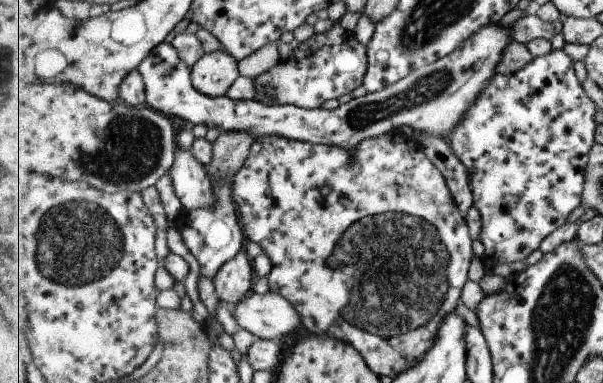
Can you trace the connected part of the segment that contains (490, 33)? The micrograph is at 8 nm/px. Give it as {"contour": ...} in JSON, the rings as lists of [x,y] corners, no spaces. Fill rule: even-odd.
{"contour":[[[513,24],[486,26],[448,57],[413,71],[396,85],[352,99],[330,111],[276,102],[266,106],[258,100],[234,101],[228,96],[208,97],[193,86],[191,68],[168,42],[156,46],[138,70],[145,83],[146,106],[168,114],[168,117],[178,117],[193,125],[201,123],[208,128],[217,128],[221,133],[245,131],[257,138],[277,135],[312,145],[335,145],[355,151],[355,147],[365,139],[399,131],[401,126],[411,127],[413,132],[421,131],[448,139],[468,108],[479,98],[480,92],[495,78],[504,48],[512,41],[509,34],[512,27]]]}

